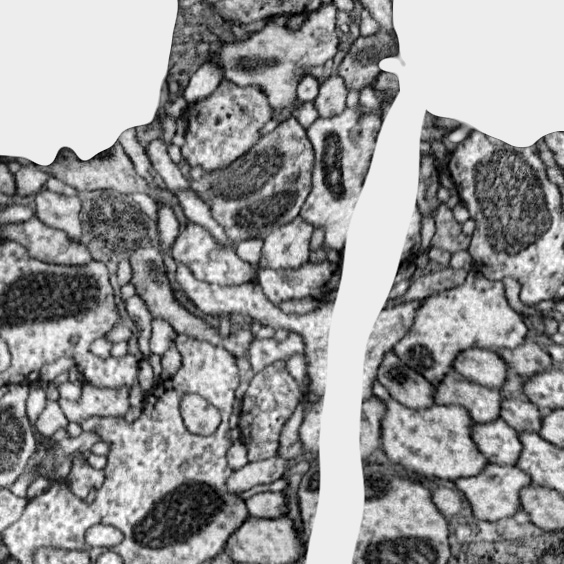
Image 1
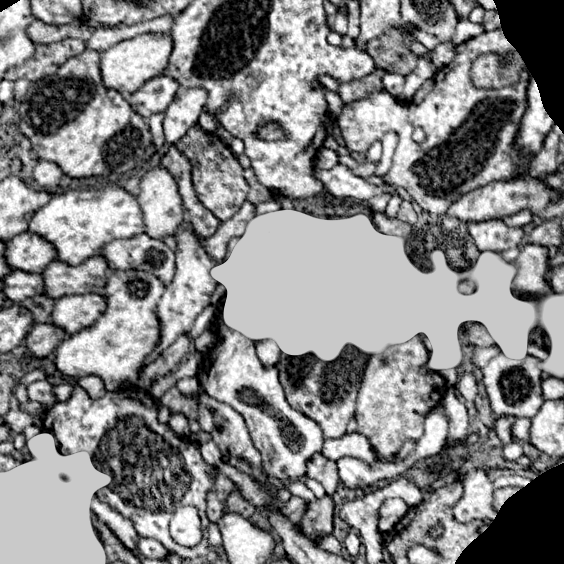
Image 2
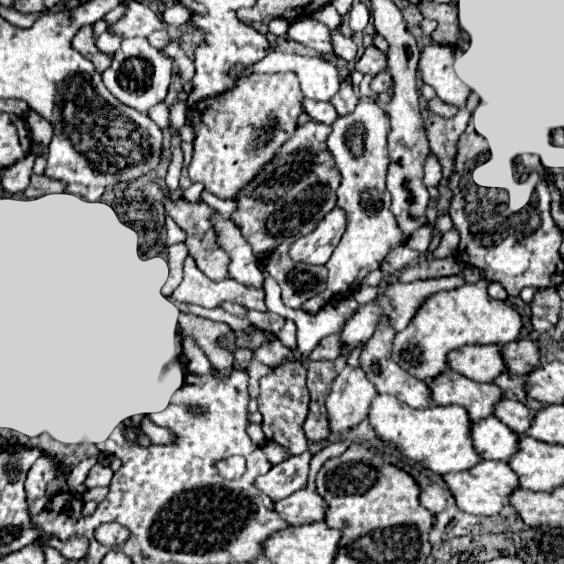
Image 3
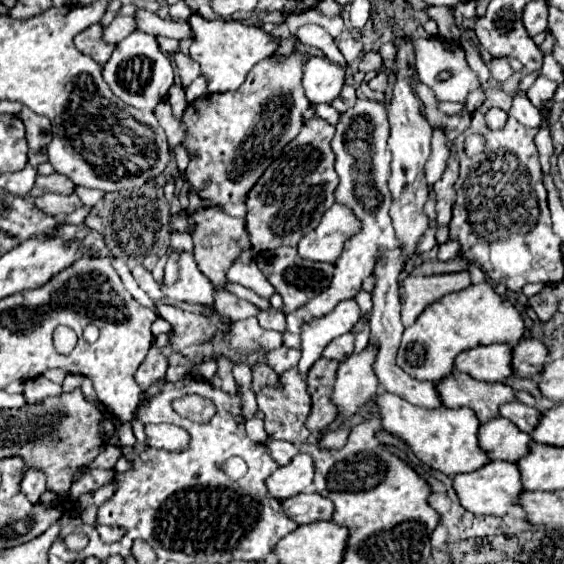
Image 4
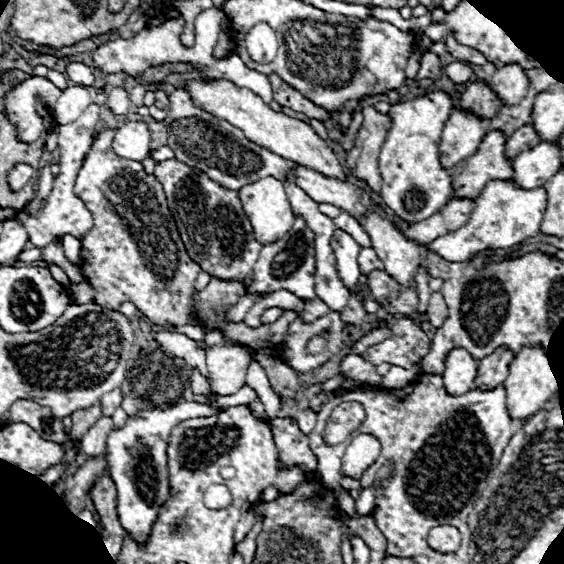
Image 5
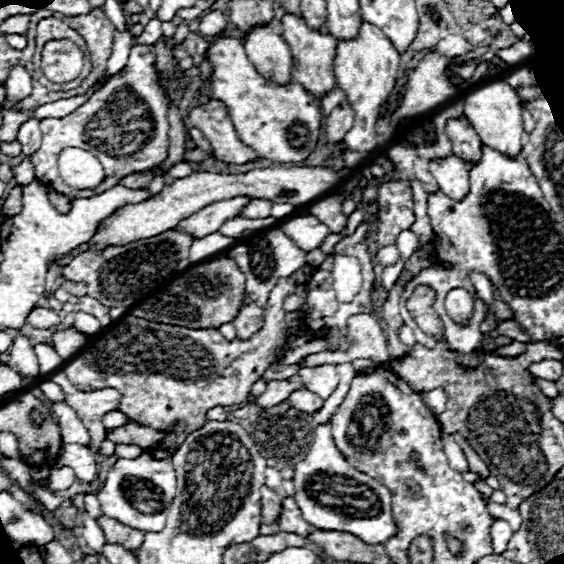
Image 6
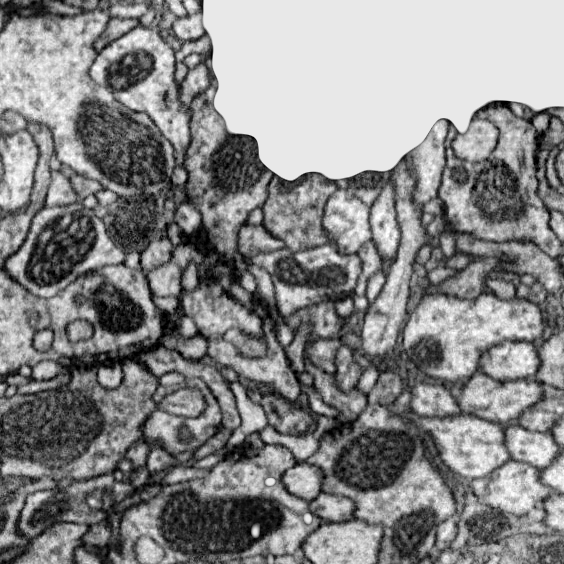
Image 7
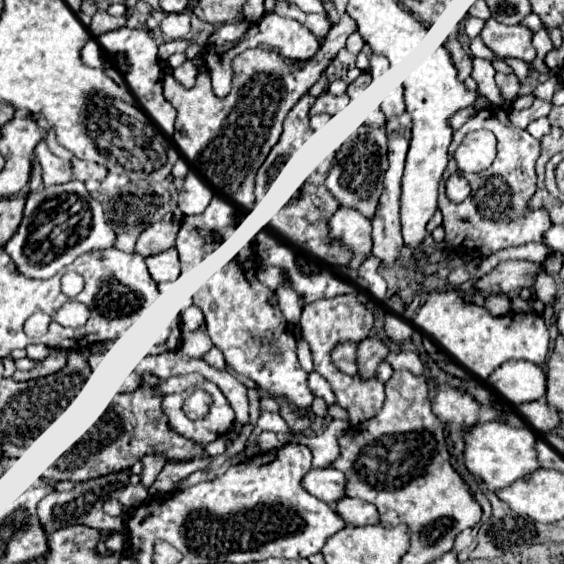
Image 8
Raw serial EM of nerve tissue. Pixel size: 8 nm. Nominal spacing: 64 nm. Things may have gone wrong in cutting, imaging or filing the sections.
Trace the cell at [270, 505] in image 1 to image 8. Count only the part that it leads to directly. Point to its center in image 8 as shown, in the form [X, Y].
[356, 512]

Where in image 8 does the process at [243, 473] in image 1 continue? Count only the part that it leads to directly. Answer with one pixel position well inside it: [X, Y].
[326, 484]

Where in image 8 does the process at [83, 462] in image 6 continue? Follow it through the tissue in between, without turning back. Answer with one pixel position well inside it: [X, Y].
[174, 27]

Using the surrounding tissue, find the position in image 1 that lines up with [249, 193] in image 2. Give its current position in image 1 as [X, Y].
[250, 371]

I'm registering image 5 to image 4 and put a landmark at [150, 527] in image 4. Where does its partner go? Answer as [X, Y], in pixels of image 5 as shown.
[425, 520]

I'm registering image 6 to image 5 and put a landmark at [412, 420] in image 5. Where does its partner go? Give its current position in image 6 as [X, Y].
[464, 248]

